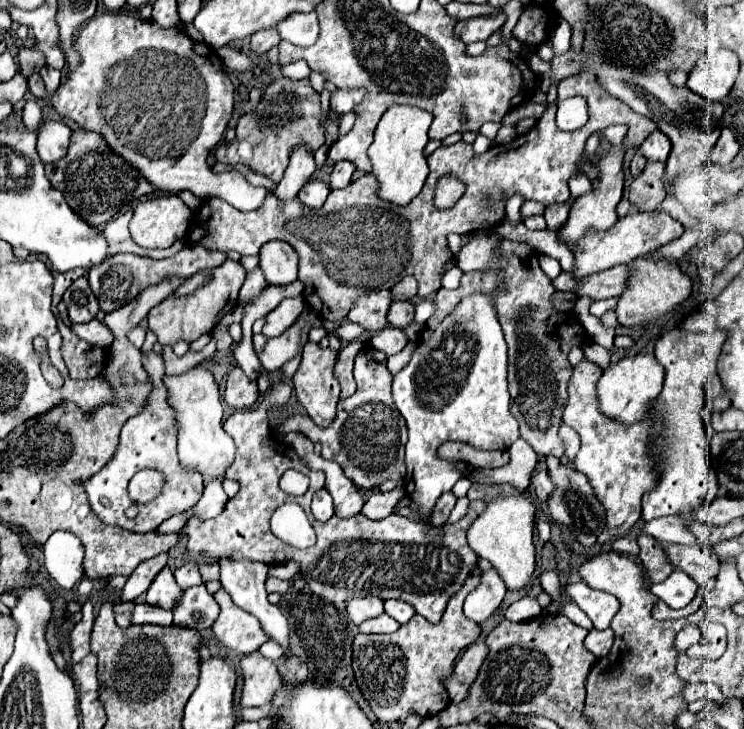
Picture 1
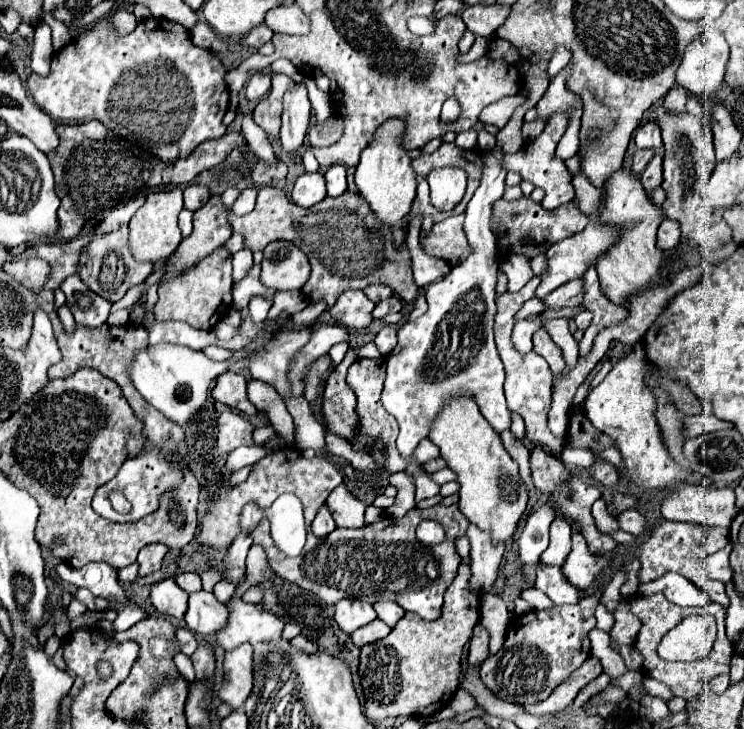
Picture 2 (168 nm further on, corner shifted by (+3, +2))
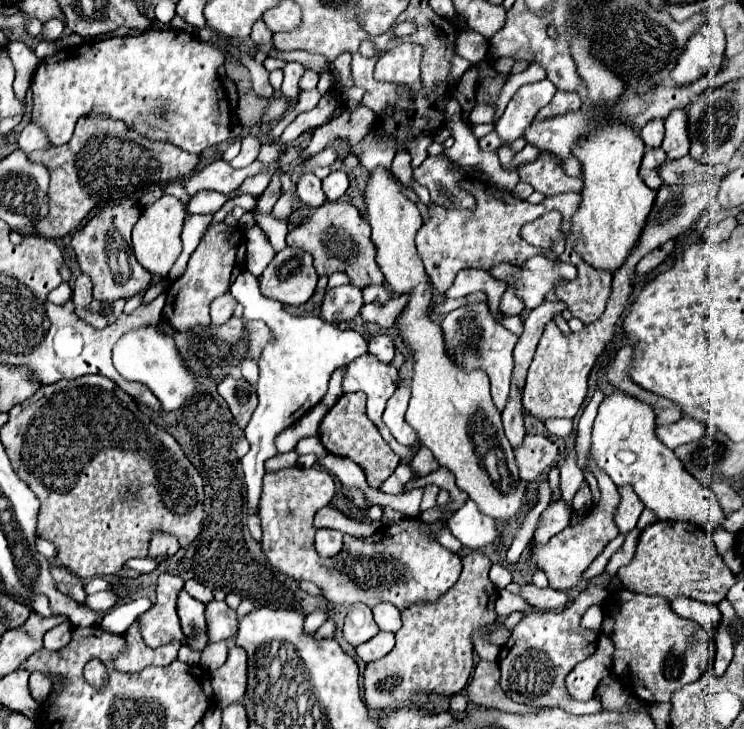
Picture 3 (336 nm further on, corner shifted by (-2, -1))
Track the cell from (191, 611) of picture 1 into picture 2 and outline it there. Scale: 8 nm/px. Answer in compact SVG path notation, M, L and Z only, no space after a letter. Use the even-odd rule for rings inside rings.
M204 589L190 593L184 623L192 633L214 635L222 625L226 625L226 619L228 619L226 605L216 601L212 593Z

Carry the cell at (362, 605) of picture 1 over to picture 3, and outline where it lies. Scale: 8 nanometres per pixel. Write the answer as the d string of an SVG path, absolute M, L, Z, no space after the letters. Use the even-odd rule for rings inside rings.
M353 604L349 608L349 614L343 624L343 638L351 646L359 646L367 640L371 640L379 632L371 610L365 604Z

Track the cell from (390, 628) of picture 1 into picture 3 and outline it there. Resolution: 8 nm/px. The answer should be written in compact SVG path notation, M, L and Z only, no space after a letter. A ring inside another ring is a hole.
M379 632L375 638L371 638L369 642L361 644L357 648L357 656L365 664L369 664L369 662L375 662L375 660L387 656L393 650L393 646L395 646L395 636L391 632Z

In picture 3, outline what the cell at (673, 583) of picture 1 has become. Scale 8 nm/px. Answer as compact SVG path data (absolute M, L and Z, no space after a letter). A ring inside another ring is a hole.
M627 588L611 590L611 596L606 601L607 604L605 602L603 605L603 633L613 640L615 646L613 660L619 658L629 668L629 672L613 672L613 674L621 680L625 688L631 690L633 696L637 696L647 704L669 702L675 690L699 680L701 674L709 670L713 646L709 640L709 632L717 630L721 624L721 612L717 606L697 602L691 598L689 600L677 598L669 606L667 600L661 596L645 596L629 592ZM693 638L697 640L697 644L689 648L687 642L691 642Z

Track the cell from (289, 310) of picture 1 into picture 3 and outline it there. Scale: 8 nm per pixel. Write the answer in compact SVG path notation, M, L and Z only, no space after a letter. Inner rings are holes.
M145 326L135 328L133 332L125 332L125 336L121 336L121 340L117 340L117 344L113 346L113 364L125 380L145 384L159 398L163 410L181 408L197 392L195 376L181 362L173 338L161 334L157 326Z

